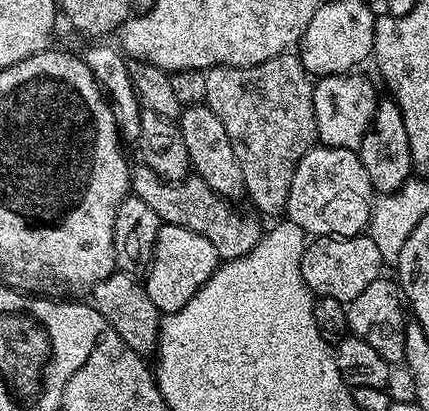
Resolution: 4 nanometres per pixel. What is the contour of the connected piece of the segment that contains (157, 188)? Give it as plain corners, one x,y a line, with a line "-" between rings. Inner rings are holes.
137,163
131,169
131,193
143,199
143,203
147,203
147,207
151,207
151,211
155,211
164,224
187,227
203,235
225,261
234,261
237,257
247,255
257,246
263,232
263,226
256,221
258,218
252,212
240,213
234,202
226,201
211,191
211,187
207,187
207,183
203,183
203,179
196,175
167,182
155,175
151,167

